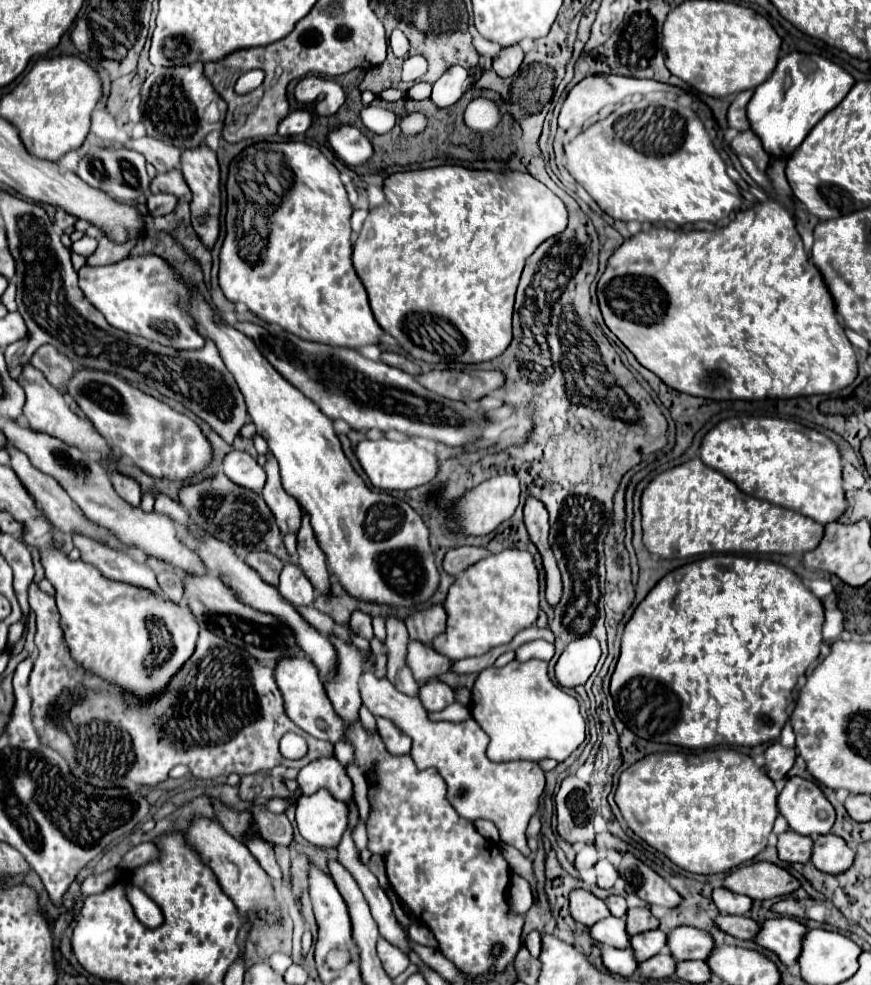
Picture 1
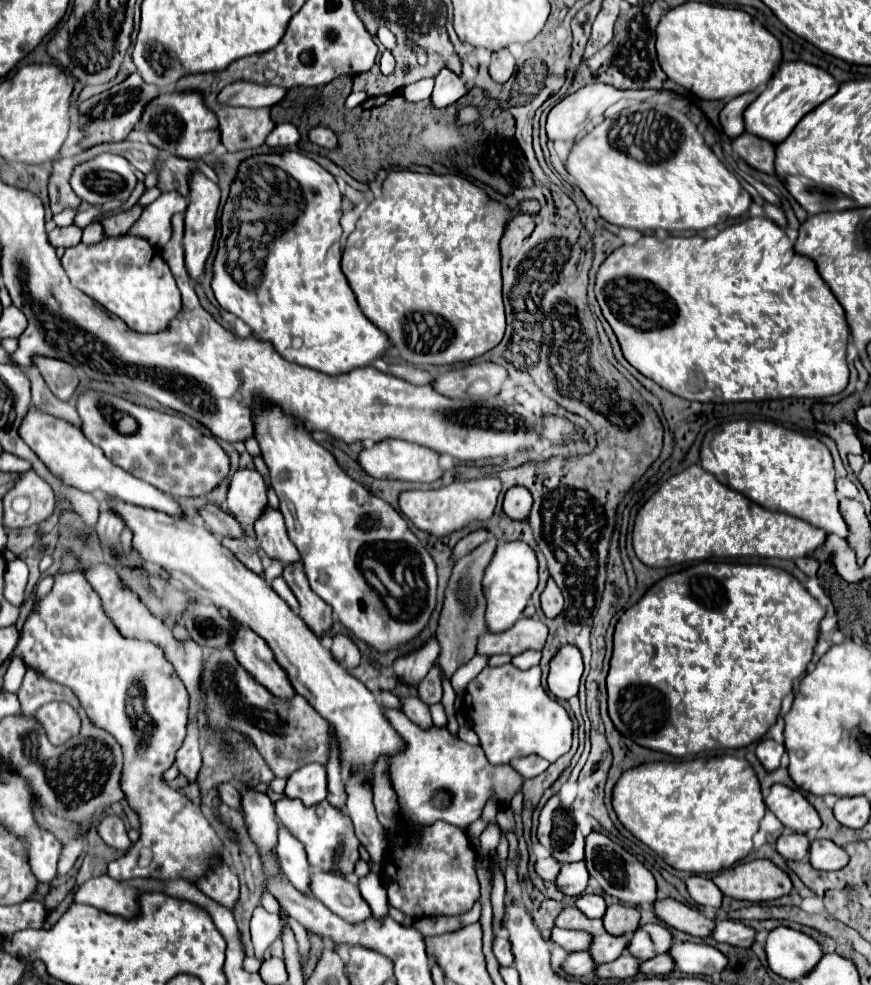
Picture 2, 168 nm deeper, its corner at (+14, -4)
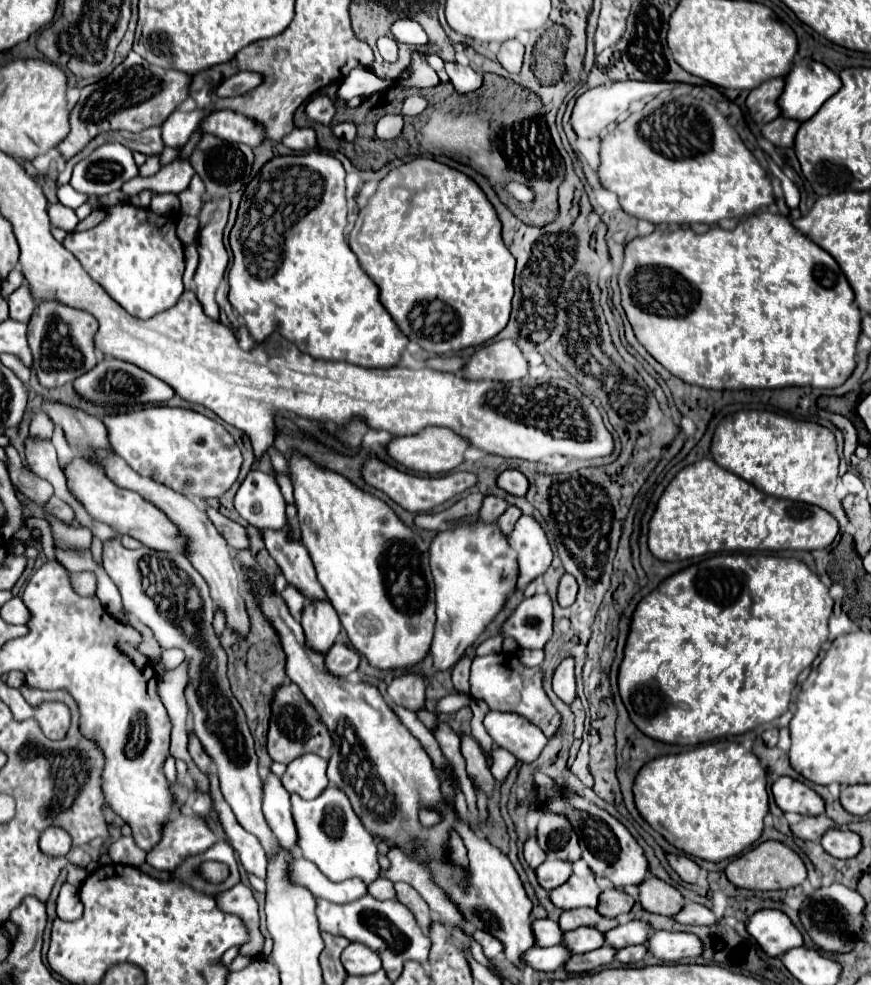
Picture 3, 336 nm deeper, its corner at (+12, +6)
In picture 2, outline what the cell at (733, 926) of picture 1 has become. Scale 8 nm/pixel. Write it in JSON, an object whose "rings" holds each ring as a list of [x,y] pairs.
{"rings":[[[664,899],[656,903],[656,915],[670,927],[684,931],[694,937],[706,939],[712,933],[712,927],[716,927],[716,921],[706,919],[704,915],[696,913],[684,903],[678,903],[674,899]]]}

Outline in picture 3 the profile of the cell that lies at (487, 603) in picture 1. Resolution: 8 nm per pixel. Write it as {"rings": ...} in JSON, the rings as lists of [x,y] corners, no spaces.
{"rings":[[[522,515],[510,535],[510,547],[516,553],[520,565],[518,587],[528,585],[540,577],[552,563],[552,547],[542,525],[528,515]]]}

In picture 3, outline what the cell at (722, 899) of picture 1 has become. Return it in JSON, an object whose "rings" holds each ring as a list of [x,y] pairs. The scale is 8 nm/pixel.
{"rings":[[[666,853],[666,859],[668,859],[670,867],[672,867],[684,881],[696,883],[698,873],[700,873],[700,867],[698,867],[692,859],[688,859],[688,857],[684,857],[684,855],[672,855],[672,853]]]}

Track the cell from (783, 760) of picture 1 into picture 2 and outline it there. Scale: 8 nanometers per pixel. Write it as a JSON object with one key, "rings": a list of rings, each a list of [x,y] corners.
{"rings":[[[764,739],[756,747],[756,757],[758,757],[758,761],[762,763],[762,767],[766,771],[774,771],[774,769],[780,767],[782,753],[784,753],[784,745],[782,743],[774,743],[772,739]]]}

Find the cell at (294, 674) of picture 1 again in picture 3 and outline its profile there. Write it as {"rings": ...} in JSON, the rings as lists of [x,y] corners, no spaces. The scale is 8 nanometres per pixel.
{"rings":[[[102,451],[102,455],[94,457],[98,461],[98,465],[102,465],[106,469],[106,475],[118,483],[120,487],[126,487],[130,491],[138,491],[138,495],[142,495],[146,501],[150,501],[154,507],[158,507],[162,513],[166,513],[166,517],[176,525],[178,533],[186,539],[186,559],[190,559],[192,567],[204,577],[204,581],[210,587],[210,595],[216,603],[216,607],[224,609],[226,613],[226,623],[240,635],[244,637],[250,629],[250,619],[246,615],[246,607],[242,601],[242,589],[240,589],[240,573],[234,567],[232,561],[232,549],[228,549],[226,541],[222,539],[222,535],[214,529],[212,521],[208,519],[208,515],[204,513],[202,507],[198,507],[190,497],[176,493],[174,489],[160,485],[156,481],[150,481],[148,477],[142,477],[138,473],[134,473],[134,469],[130,469],[130,465],[126,465],[126,461],[122,461],[122,457],[118,457],[116,453],[108,453]]]}

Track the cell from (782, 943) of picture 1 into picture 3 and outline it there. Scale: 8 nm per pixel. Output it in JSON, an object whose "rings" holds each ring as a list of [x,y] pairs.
{"rings":[[[686,901],[684,909],[680,909],[680,913],[674,915],[672,919],[678,923],[686,923],[686,925],[712,925],[712,923],[716,923],[716,917],[710,909],[706,909],[704,905],[698,905],[698,903],[690,903],[690,901]]]}

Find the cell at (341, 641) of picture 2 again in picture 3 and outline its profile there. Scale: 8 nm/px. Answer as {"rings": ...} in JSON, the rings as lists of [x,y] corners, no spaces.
{"rings":[[[336,641],[332,645],[332,649],[326,653],[324,661],[326,661],[328,673],[334,673],[336,677],[348,677],[352,671],[356,671],[360,657],[354,649],[350,649],[344,643]]]}

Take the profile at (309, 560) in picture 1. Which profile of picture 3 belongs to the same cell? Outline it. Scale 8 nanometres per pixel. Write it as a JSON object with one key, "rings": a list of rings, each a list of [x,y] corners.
{"rings":[[[312,601],[302,613],[302,629],[306,633],[306,645],[316,653],[326,655],[336,643],[340,633],[340,619],[328,601]]]}

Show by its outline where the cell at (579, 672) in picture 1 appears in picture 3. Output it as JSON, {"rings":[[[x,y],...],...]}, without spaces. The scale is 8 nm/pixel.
{"rings":[[[568,657],[564,659],[552,679],[552,689],[554,693],[566,703],[572,705],[572,701],[576,699],[576,681],[574,681],[574,661]]]}

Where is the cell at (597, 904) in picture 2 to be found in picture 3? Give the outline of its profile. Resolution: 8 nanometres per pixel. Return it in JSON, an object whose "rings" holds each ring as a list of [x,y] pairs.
{"rings":[[[570,875],[566,883],[550,891],[550,901],[554,907],[568,911],[576,907],[596,907],[598,895],[600,895],[600,887],[594,875],[586,875],[586,877]]]}

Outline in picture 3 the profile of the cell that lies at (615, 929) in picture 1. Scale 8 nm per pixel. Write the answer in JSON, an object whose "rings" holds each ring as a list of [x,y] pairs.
{"rings":[[[536,919],[532,921],[532,929],[538,947],[552,947],[562,943],[562,931],[552,919]]]}

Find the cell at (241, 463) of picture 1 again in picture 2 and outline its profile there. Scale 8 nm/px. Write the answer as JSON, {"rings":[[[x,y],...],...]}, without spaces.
{"rings":[[[238,469],[228,483],[226,505],[236,519],[254,523],[268,505],[262,475],[252,469]]]}

